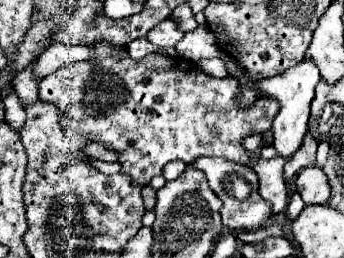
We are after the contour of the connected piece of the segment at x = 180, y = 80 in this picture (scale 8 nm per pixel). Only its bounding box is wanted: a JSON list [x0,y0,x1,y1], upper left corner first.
[40,44,288,214]

